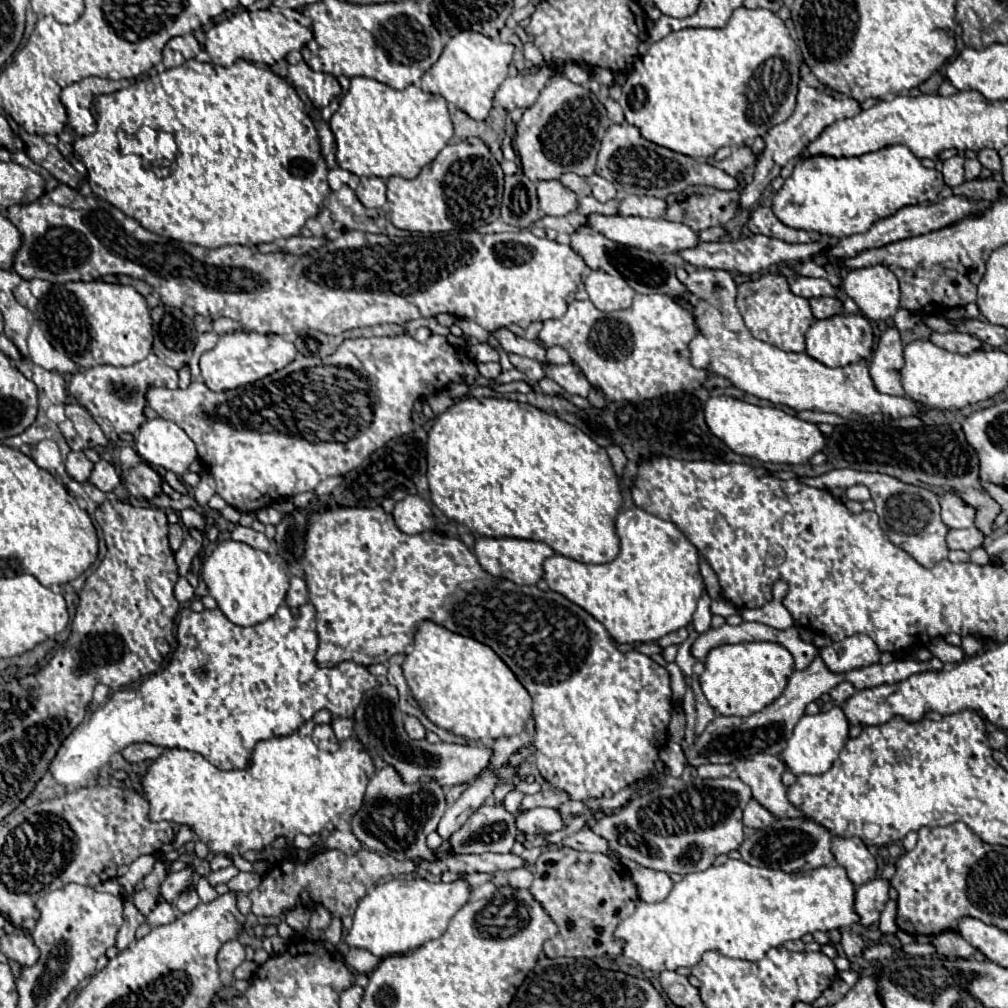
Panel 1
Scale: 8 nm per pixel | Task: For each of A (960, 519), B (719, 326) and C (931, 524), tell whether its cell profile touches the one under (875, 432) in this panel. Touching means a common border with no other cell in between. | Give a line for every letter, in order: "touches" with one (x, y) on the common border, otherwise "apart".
A: touches (963, 503)
B: touches (868, 422)
C: touches (887, 475)

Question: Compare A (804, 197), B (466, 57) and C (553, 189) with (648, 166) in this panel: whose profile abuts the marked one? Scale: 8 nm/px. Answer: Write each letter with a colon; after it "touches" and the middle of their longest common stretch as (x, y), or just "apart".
A: apart
B: apart
C: apart

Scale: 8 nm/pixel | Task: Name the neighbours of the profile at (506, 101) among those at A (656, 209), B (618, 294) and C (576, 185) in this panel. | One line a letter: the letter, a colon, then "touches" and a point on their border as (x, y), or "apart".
A: apart
B: apart
C: apart

